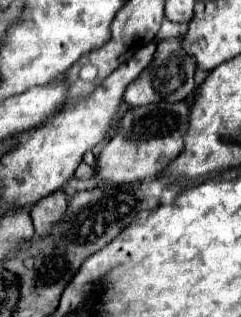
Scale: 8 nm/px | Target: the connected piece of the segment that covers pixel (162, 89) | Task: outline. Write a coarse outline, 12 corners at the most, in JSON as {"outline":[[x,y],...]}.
{"outline":[[183,37],[159,41],[129,85],[129,107],[183,101],[195,89],[195,59]]}

